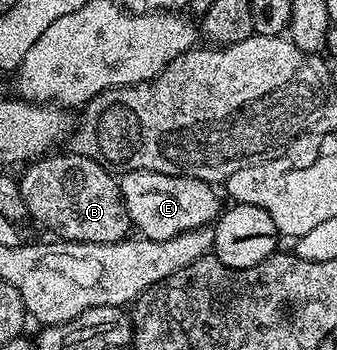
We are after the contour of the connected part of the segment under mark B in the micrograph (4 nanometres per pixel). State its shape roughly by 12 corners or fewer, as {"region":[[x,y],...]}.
{"region":[[88,156],[22,169],[30,219],[77,244],[128,239],[118,179]]}

